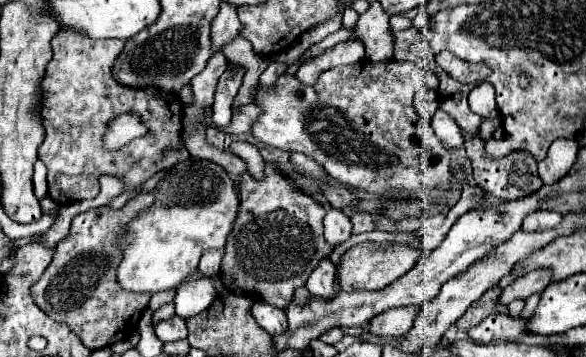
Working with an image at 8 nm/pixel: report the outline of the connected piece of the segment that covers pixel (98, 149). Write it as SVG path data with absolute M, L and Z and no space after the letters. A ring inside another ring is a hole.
M58 31L52 37L52 59L46 65L46 75L42 81L42 123L46 137L38 147L38 159L48 167L48 195L58 203L74 203L82 199L94 199L100 193L100 175L118 177L124 183L124 191L136 197L140 187L158 171L172 167L178 161L188 159L188 151L182 147L182 111L184 103L180 101L178 93L166 93L154 87L134 89L118 83L114 79L112 67L118 55L124 49L124 39L90 39L88 35L78 35L78 31ZM120 113L138 113L142 121L148 125L150 133L146 137L138 137L120 151L104 151L102 149L102 135L104 127L108 125L110 117Z

